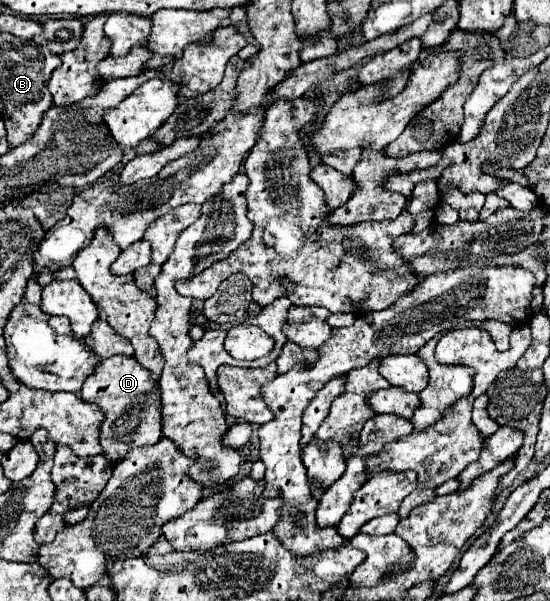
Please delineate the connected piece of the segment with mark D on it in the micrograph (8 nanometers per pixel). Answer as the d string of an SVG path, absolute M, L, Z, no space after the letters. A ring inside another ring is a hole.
M113 356L113 358L103 360L97 366L95 374L85 380L81 396L87 402L99 404L101 410L105 412L105 422L101 424L99 440L101 440L105 458L109 458L113 464L119 462L129 450L139 448L139 446L151 446L161 438L161 420L163 420L161 418L161 394L157 390L157 382L153 382L151 374L135 358L131 358L131 356Z

